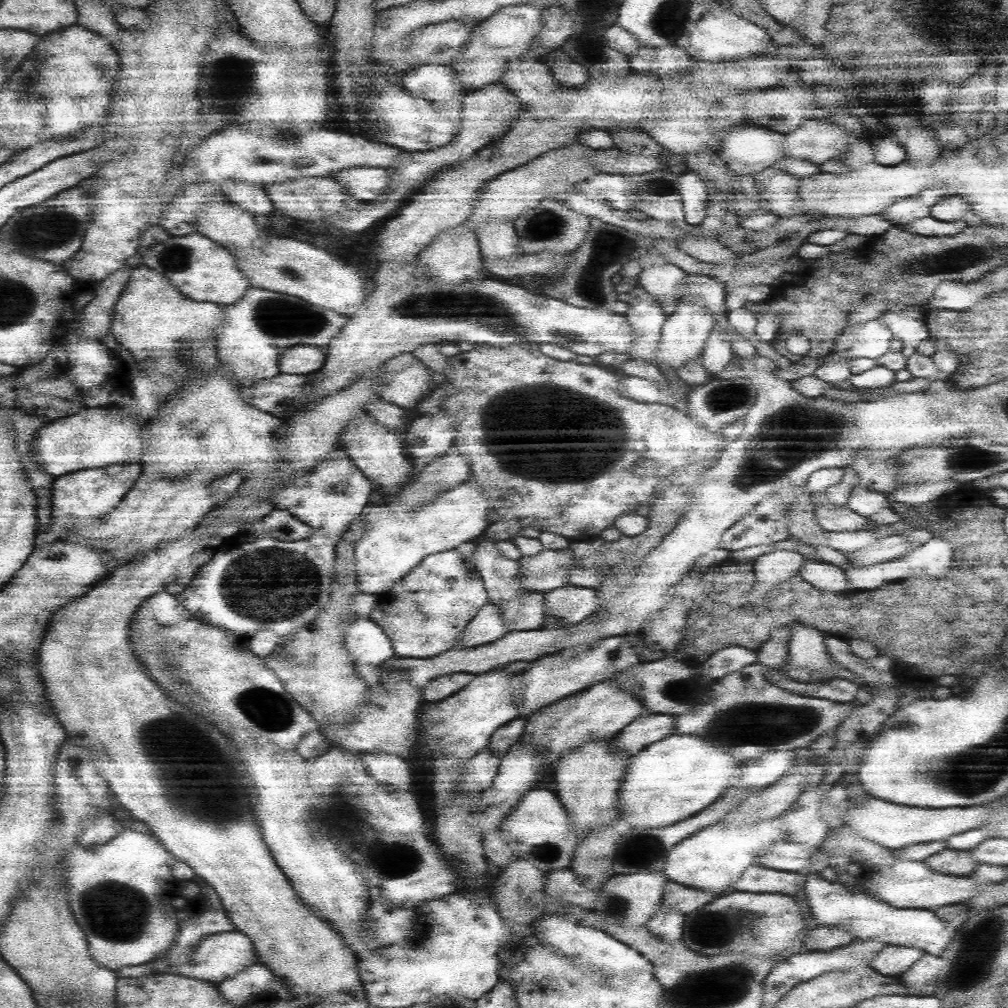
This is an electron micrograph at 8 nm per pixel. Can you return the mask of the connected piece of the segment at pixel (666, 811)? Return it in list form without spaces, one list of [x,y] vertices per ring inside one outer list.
[[[690,734],[668,736],[650,744],[646,750],[631,756],[622,786],[619,786],[617,808],[633,827],[656,828],[684,820],[712,802],[730,786],[738,762],[722,748]]]

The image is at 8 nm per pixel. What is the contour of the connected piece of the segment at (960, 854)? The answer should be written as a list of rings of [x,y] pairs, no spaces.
[[[942,850],[926,858],[926,864],[936,872],[946,875],[956,874],[956,876],[968,876],[980,865],[976,864],[972,854],[966,850]]]

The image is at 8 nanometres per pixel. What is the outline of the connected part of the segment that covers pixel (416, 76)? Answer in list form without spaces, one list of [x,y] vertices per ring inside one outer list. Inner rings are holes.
[[[425,64],[415,67],[404,76],[402,86],[412,96],[426,100],[446,100],[460,96],[460,84],[449,65]]]

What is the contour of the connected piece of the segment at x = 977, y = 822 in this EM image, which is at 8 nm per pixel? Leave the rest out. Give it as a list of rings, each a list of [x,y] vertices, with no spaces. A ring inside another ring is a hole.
[[[870,798],[864,802],[864,806],[846,808],[846,824],[862,832],[864,838],[874,840],[886,848],[902,848],[918,842],[946,840],[953,834],[986,825],[991,818],[990,812],[992,810],[988,804],[968,806],[968,808],[918,808],[918,806],[900,806],[900,803],[892,804],[878,798]]]

